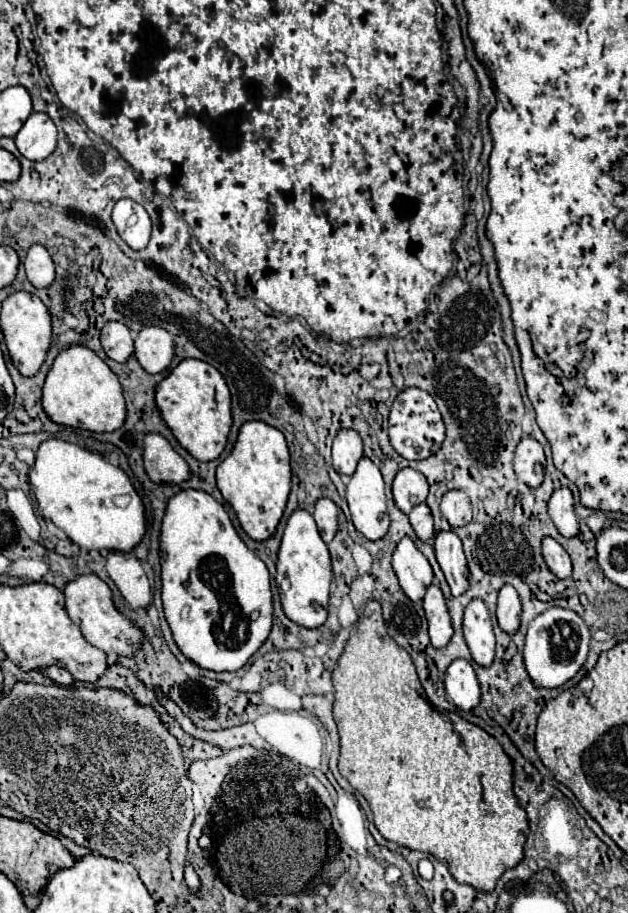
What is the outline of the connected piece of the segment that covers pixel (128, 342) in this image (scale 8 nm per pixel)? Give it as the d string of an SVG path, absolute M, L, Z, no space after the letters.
M107 322L101 330L101 346L115 362L125 362L133 354L133 336L121 322Z

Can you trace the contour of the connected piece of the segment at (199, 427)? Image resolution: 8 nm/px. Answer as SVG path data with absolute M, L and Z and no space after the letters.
M195 358L181 360L155 388L155 404L177 442L195 460L209 462L221 456L231 430L231 394L217 368Z

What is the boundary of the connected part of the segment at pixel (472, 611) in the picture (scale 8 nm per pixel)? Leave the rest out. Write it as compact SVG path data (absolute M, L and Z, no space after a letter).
M471 600L463 616L463 636L479 666L491 666L495 658L495 634L489 610L481 600Z

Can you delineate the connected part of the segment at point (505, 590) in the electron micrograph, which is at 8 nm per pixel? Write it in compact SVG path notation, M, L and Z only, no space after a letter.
M507 584L499 590L499 600L497 600L497 620L499 626L507 634L515 634L519 628L519 618L521 618L521 602L517 590Z

